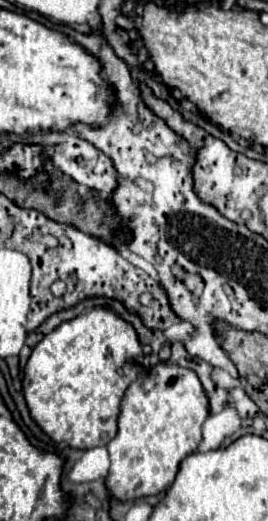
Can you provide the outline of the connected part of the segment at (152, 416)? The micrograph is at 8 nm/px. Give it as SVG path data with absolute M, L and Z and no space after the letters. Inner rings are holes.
M159 363L155 367L145 369L125 391L121 401L121 413L119 413L119 431L109 441L109 457L111 467L105 479L105 485L109 493L119 501L135 501L141 497L157 495L173 483L179 463L185 455L193 453L201 441L201 425L207 419L207 397L205 391L197 379L197 375L191 369L183 369L179 365L171 363Z

